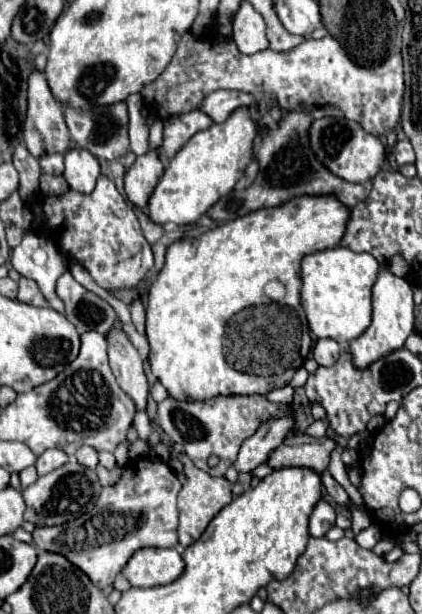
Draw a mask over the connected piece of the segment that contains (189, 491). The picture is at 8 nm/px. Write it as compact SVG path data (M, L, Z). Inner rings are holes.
M169 446L171 457L175 457L180 460L185 466L185 470L183 470L183 474L185 474L185 484L183 484L183 488L181 488L181 492L179 492L179 544L183 546L183 548L187 548L189 544L193 544L201 534L203 534L203 530L207 528L207 524L211 522L211 518L225 506L225 504L229 504L231 500L233 500L233 496L231 496L231 484L229 484L229 480L225 480L225 478L213 478L213 476L209 476L207 472L203 472L203 470L199 470L185 453L177 453L175 452L173 446Z

